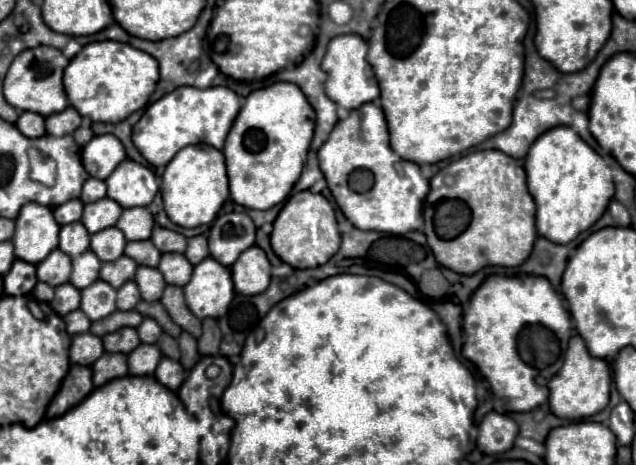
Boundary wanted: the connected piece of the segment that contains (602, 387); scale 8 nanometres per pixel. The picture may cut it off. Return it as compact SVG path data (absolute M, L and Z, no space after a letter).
M573 336L569 340L569 350L565 354L565 362L561 370L553 376L549 382L549 408L557 418L567 418L567 420L583 420L591 418L593 414L601 412L609 404L609 390L611 390L611 372L605 360L593 358L581 336Z

